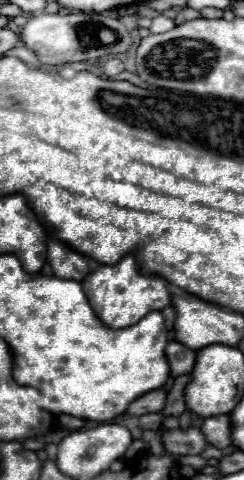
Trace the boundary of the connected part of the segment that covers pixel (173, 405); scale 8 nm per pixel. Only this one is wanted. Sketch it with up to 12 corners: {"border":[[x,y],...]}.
{"border":[[190,374],[174,380],[162,416],[180,416],[186,410],[184,390]]}

